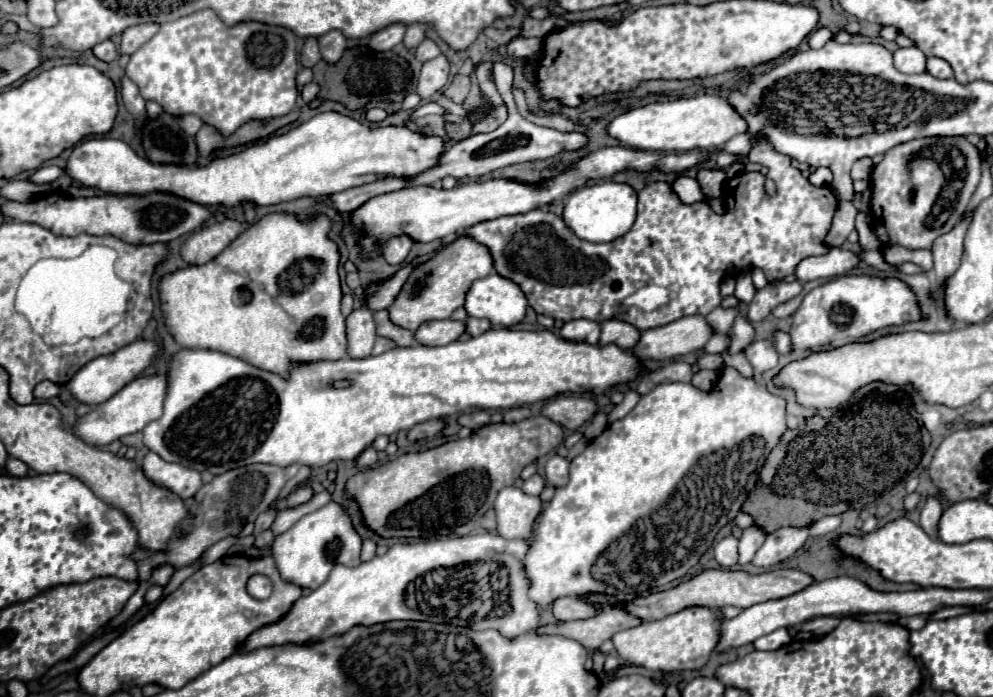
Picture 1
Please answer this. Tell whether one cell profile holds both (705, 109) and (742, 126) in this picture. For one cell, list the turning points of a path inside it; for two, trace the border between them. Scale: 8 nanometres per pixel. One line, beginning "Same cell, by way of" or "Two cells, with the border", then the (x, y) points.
Same cell, by way of (723, 121)

